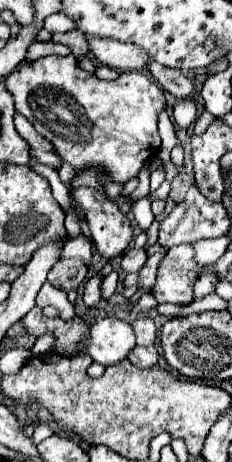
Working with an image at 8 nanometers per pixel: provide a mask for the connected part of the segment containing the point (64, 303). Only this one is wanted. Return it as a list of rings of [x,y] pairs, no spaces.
[[[50,283],[42,285],[42,293],[36,297],[36,305],[38,307],[46,307],[46,305],[56,307],[60,311],[60,317],[64,317],[64,321],[70,321],[74,317],[74,311],[70,311],[70,301],[68,301],[66,293],[52,287]]]

